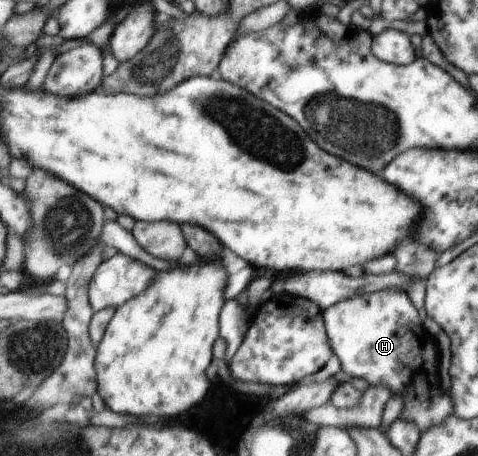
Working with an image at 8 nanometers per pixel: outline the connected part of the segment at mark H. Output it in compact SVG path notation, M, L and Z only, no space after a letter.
M394 288L376 292L353 294L340 299L323 311L326 336L340 361L341 370L349 378L364 379L368 384L381 384L390 389L392 394L403 398L403 407L399 418L411 420L416 428L424 433L434 425L442 424L453 413L453 401L448 393L440 388L438 379L438 349L433 335L426 333L419 322L417 310L403 290Z

